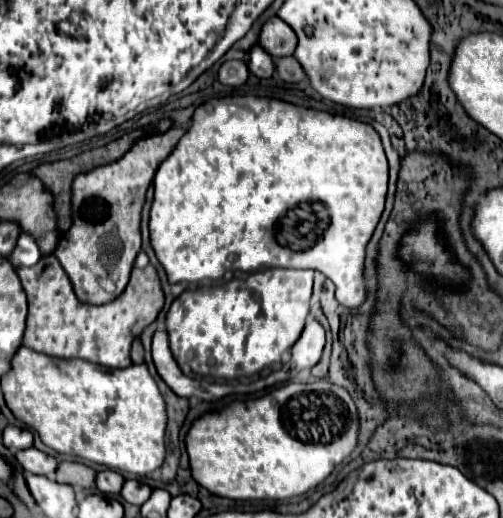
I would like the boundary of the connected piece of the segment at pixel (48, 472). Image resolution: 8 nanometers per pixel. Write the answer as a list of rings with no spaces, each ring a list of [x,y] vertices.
[[[34,447],[18,451],[16,459],[18,459],[18,463],[22,465],[24,471],[44,475],[44,477],[52,477],[54,471],[56,471],[56,465],[58,465],[58,461],[54,457],[42,453],[42,451],[34,449]]]

